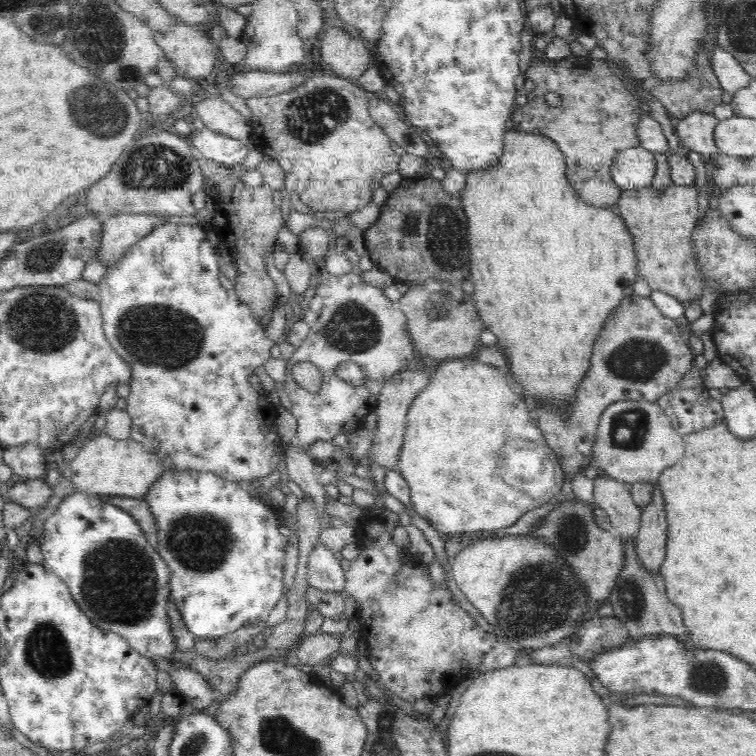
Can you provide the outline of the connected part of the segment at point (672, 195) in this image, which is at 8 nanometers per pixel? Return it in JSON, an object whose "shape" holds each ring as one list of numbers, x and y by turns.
{"shape":[[673,184,661,190,654,186,646,186,623,191,615,207,616,214,623,219,632,235,638,276,648,283,652,291,664,292,680,302,698,299,705,288,705,278,699,272,699,263,692,244,692,234,698,221,697,196,698,192,692,186]]}

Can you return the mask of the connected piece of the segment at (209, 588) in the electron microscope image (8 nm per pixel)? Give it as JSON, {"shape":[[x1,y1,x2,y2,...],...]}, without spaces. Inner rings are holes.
{"shape":[[168,468,164,470,164,476,160,476,150,488,148,492,139,497,148,501,150,511,156,515,156,523,158,523,158,531,154,534,158,535,158,546,156,551,160,557,164,559,164,563,170,569,170,599,174,601,176,609,182,615,184,625,188,627,188,631,194,635,197,640,210,639,212,641,222,638,228,632,234,632,246,624,260,624,260,622,268,619,270,611,276,606,276,603,286,593,282,578,284,578,284,556,286,556,286,544,288,540,280,534,282,516,276,508,271,504,264,504,258,496,253,496,244,491,237,482,233,480,224,480,213,472,198,472,197,470,172,470]]}

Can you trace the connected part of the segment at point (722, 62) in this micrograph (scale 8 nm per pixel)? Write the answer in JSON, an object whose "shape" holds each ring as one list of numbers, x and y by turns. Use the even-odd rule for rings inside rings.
{"shape":[[716,46,712,56,712,71,720,83,720,88,726,92,734,93,750,84,753,79,744,71,744,67,736,61,732,54]]}

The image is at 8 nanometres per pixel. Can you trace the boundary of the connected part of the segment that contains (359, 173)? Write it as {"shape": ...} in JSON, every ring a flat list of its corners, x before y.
{"shape":[[311,70,310,78,298,88,267,97,246,99,253,116,250,138,260,146,266,156,278,160,285,172,285,188,298,193,300,200,314,212,341,210,354,214,362,210,372,199,372,182,396,172,400,155,392,149,392,140,376,125,369,113,371,95,354,81,344,76,333,76,323,70]]}

